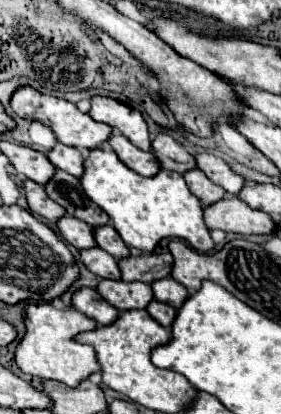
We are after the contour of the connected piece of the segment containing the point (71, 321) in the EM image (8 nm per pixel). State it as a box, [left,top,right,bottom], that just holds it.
[16,302,100,386]

